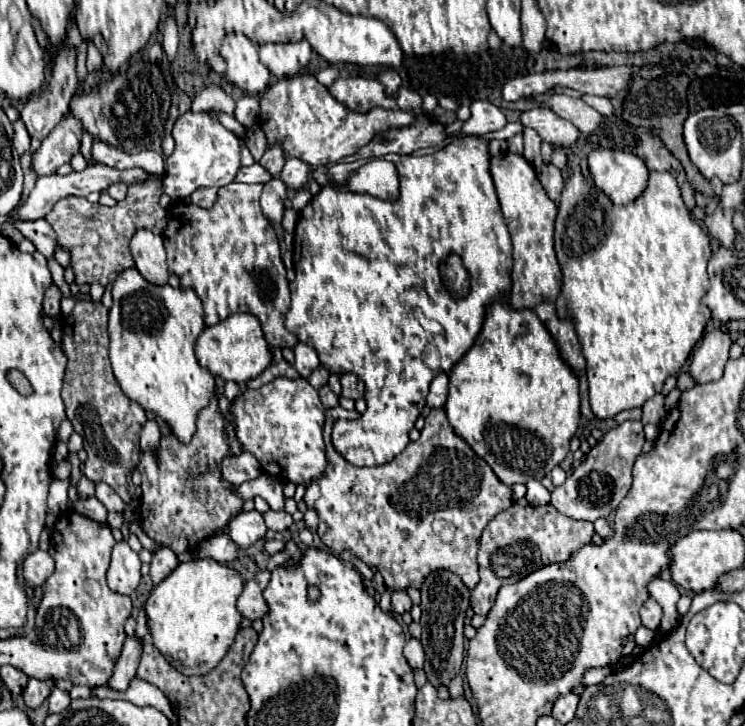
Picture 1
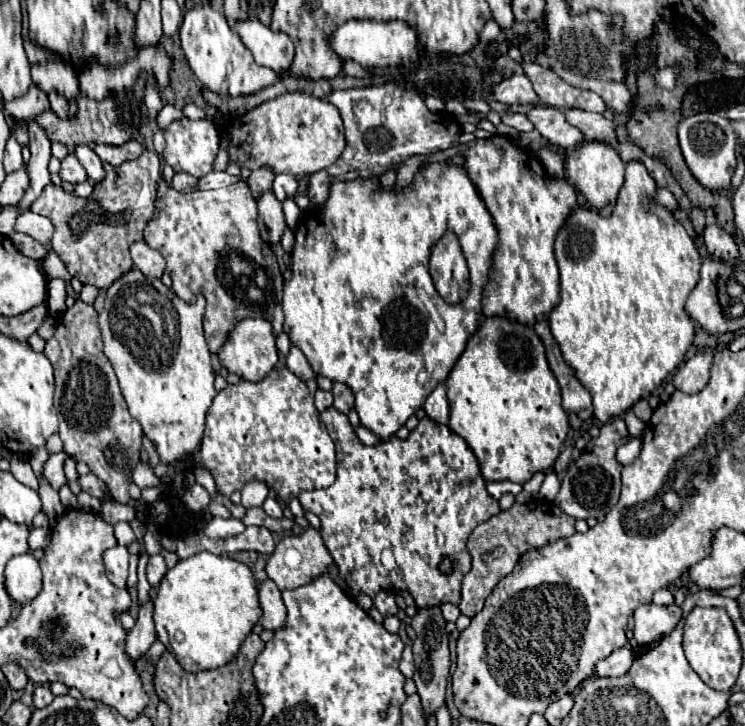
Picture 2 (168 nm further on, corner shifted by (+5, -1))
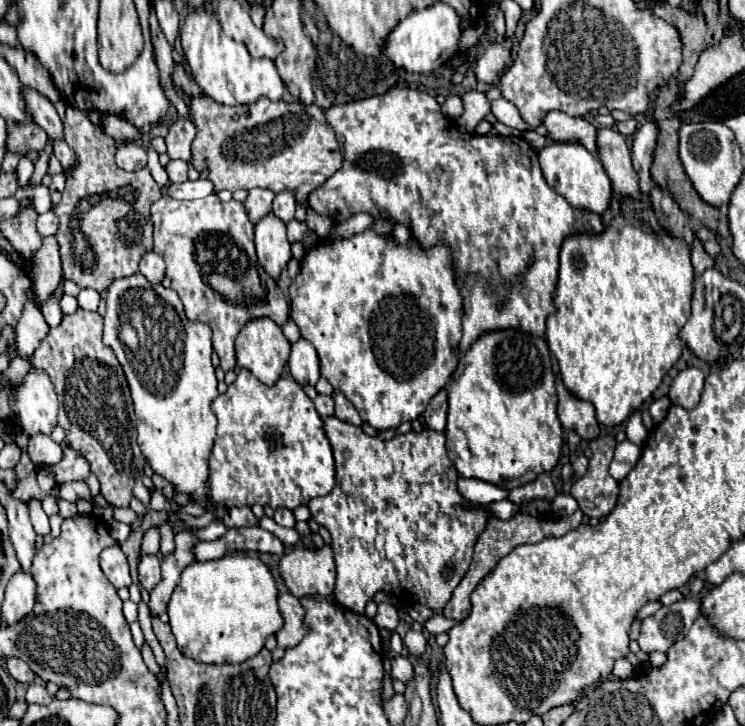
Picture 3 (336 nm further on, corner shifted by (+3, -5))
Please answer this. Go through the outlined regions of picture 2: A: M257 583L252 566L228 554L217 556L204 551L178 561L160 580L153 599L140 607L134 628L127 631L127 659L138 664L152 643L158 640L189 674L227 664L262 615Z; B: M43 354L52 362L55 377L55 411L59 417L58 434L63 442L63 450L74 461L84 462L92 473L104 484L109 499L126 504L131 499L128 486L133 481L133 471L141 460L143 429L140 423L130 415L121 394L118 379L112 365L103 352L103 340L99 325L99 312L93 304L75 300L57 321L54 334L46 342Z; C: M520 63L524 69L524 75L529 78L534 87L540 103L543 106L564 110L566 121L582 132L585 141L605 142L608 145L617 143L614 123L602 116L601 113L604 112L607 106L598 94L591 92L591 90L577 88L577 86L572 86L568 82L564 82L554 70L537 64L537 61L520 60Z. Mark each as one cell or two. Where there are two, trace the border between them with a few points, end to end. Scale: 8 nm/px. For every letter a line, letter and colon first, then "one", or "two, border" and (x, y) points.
A: two, border (152, 600), (152, 621), (157, 639)
B: one
C: two, border (564, 110), (570, 107), (581, 107), (600, 113)

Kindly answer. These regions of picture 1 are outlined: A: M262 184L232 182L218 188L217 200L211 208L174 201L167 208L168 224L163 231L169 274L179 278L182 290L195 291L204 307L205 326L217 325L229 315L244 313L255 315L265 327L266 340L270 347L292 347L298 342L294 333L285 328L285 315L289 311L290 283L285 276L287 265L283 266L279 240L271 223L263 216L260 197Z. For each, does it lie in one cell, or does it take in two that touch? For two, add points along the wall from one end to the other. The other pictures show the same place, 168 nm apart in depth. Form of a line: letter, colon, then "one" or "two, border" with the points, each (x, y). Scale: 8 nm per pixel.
A: one

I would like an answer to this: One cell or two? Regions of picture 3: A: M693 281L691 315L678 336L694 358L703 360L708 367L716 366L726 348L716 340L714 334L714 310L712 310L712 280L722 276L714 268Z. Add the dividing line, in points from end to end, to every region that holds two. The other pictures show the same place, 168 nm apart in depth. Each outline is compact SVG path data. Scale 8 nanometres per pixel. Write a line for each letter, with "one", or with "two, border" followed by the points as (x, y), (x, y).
A: one

